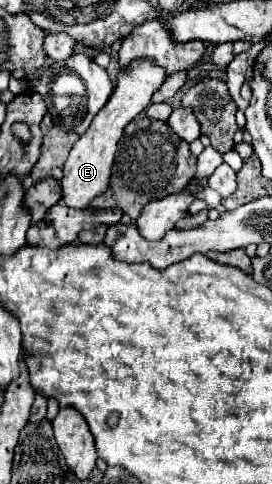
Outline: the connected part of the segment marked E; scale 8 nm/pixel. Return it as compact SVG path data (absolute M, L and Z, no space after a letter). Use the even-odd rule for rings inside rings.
M133 59L125 69L117 73L117 85L105 103L105 107L95 115L89 129L79 137L79 141L69 151L65 169L63 169L63 203L75 209L89 207L91 199L101 195L109 185L111 165L117 151L117 141L123 135L123 129L151 103L151 95L161 87L161 83L167 79L167 73L161 65L157 65L153 59Z

